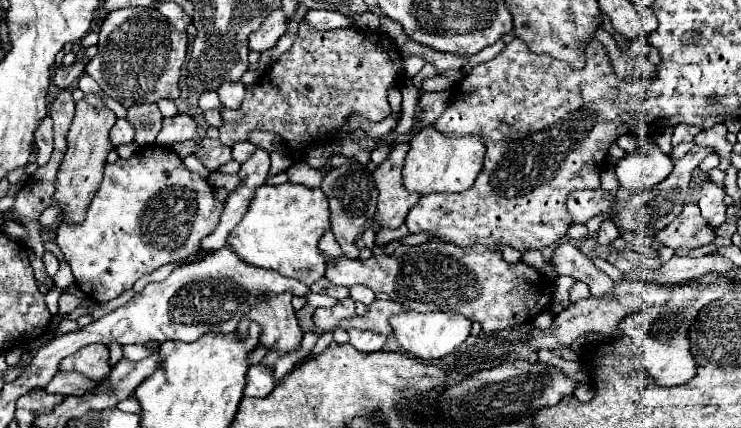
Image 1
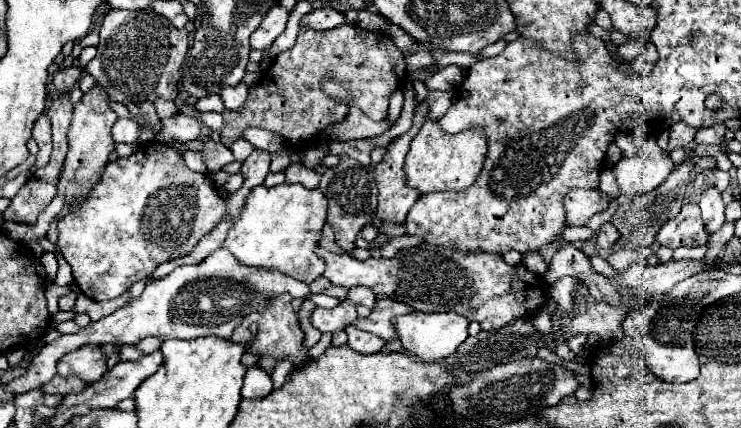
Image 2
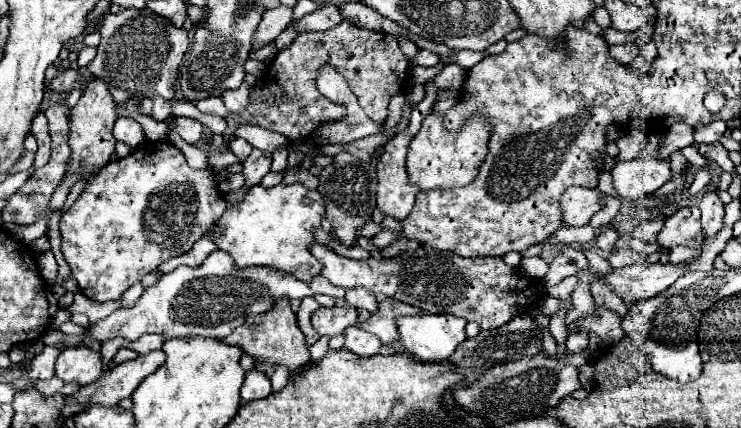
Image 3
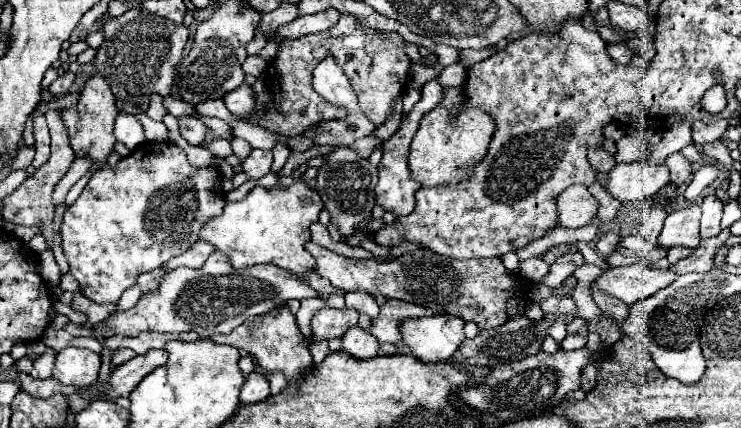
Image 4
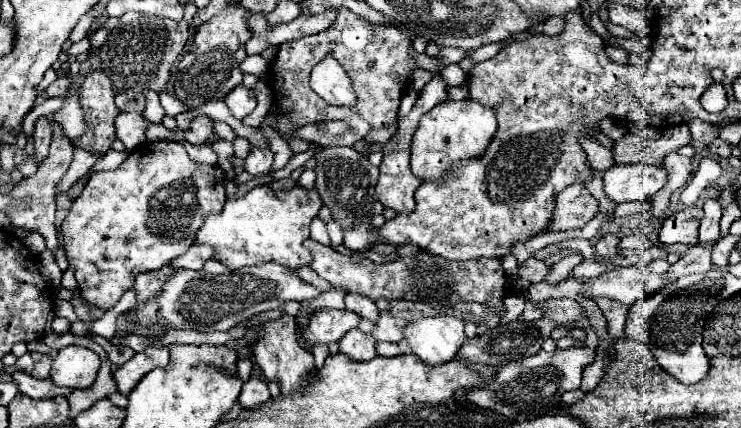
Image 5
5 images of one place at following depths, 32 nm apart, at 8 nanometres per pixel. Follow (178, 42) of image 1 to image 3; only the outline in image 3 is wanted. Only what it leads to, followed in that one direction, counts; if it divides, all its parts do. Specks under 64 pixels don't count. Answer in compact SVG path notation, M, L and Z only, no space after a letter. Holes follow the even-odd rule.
M128 8L120 14L106 14L100 34L102 42L98 46L98 54L88 64L88 68L96 78L108 84L114 102L152 98L156 94L164 100L174 98L178 66L188 48L186 28L176 28L170 20L156 16L154 12Z

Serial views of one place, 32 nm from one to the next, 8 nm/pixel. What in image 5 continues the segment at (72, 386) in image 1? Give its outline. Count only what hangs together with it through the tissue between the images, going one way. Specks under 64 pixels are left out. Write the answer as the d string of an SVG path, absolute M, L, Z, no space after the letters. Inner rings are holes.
M12 372L10 374L12 382L16 384L18 392L22 392L28 398L34 400L42 400L42 398L56 398L56 396L68 396L72 390L70 388L58 388L56 384L52 384L52 380L38 380L26 372Z

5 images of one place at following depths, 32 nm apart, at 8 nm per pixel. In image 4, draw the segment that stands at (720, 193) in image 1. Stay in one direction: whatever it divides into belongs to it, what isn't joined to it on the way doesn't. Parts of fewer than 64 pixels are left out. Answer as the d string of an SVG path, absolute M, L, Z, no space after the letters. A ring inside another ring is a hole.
M706 196L702 200L702 220L700 220L700 238L708 240L720 234L720 218L722 218L722 202L716 196Z

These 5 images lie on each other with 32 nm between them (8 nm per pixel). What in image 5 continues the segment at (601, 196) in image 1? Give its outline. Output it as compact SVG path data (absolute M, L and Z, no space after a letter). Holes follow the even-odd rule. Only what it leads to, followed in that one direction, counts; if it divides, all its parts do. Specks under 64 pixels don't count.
M570 184L556 196L552 220L548 222L546 228L542 228L542 232L582 228L596 214L598 214L596 198L582 184Z

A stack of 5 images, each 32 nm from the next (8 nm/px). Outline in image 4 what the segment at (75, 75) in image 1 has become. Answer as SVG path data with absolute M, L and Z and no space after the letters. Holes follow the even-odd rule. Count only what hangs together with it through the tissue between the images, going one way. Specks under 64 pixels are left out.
M64 72L60 78L56 78L50 86L48 86L48 92L52 96L64 96L70 92L70 86L74 82L74 74L72 72Z

